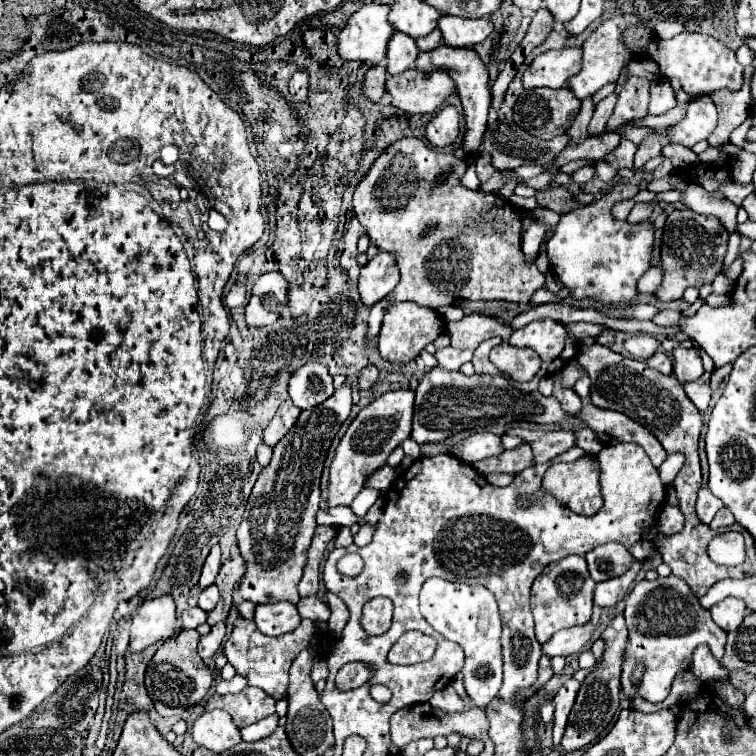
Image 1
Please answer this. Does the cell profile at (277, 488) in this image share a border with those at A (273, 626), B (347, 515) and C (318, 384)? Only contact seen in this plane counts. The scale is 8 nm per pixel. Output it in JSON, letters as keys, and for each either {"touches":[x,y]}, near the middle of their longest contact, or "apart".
{"A":{"touches":[277,602]},"B":{"touches":[315,517]},"C":{"touches":[320,403]}}

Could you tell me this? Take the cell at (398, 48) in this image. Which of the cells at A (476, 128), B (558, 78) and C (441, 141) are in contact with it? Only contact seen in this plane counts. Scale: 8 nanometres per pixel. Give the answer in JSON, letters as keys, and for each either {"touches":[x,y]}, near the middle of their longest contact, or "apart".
{"A":{"touches":[415,59]},"B":"apart","C":"apart"}

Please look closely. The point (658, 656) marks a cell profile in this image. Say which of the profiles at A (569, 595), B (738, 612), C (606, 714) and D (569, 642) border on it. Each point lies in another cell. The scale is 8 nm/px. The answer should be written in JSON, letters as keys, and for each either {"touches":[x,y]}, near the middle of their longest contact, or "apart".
{"A":"apart","B":{"touches":[715,622]},"C":{"touches":[625,650]},"D":"apart"}

